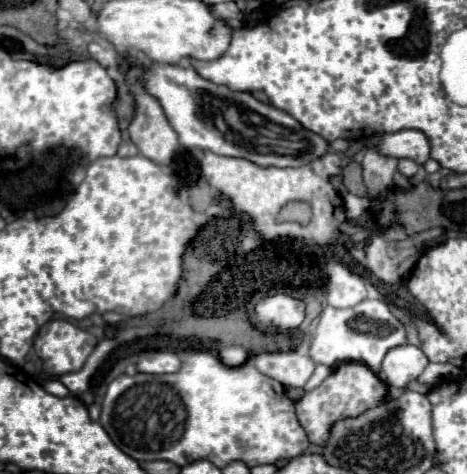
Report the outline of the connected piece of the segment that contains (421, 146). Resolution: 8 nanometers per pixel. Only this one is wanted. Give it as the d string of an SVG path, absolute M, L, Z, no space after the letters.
M400 130L394 134L376 134L368 140L368 146L378 146L378 150L386 156L396 158L412 158L418 164L424 164L430 158L430 144L424 132L416 130Z

